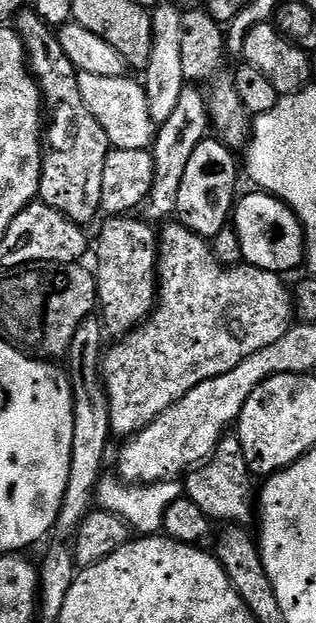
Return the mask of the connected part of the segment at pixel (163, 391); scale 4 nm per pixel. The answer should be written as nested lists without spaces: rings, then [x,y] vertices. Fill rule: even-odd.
[[[181,224],[173,225],[163,225],[161,227],[163,230],[160,230],[156,238],[158,244],[158,265],[156,267],[156,301],[153,312],[150,313],[150,317],[137,330],[131,330],[129,334],[119,337],[115,341],[118,343],[111,350],[107,349],[105,351],[100,363],[100,382],[106,385],[104,402],[108,407],[110,433],[117,437],[119,434],[119,439],[122,440],[129,438],[131,434],[139,434],[148,424],[152,424],[152,420],[156,420],[161,414],[168,412],[168,408],[172,408],[172,404],[176,404],[185,394],[192,392],[192,388],[204,384],[204,380],[212,380],[224,372],[232,372],[232,368],[236,368],[236,364],[248,360],[248,356],[252,356],[252,352],[260,352],[260,348],[268,348],[268,344],[276,344],[276,340],[280,340],[280,336],[284,336],[284,332],[290,330],[296,318],[291,287],[289,285],[285,286],[282,283],[285,281],[279,275],[249,264],[239,264],[237,266],[220,264],[218,257],[214,255],[211,243],[207,239],[200,237],[199,234],[193,234],[187,226]]]

